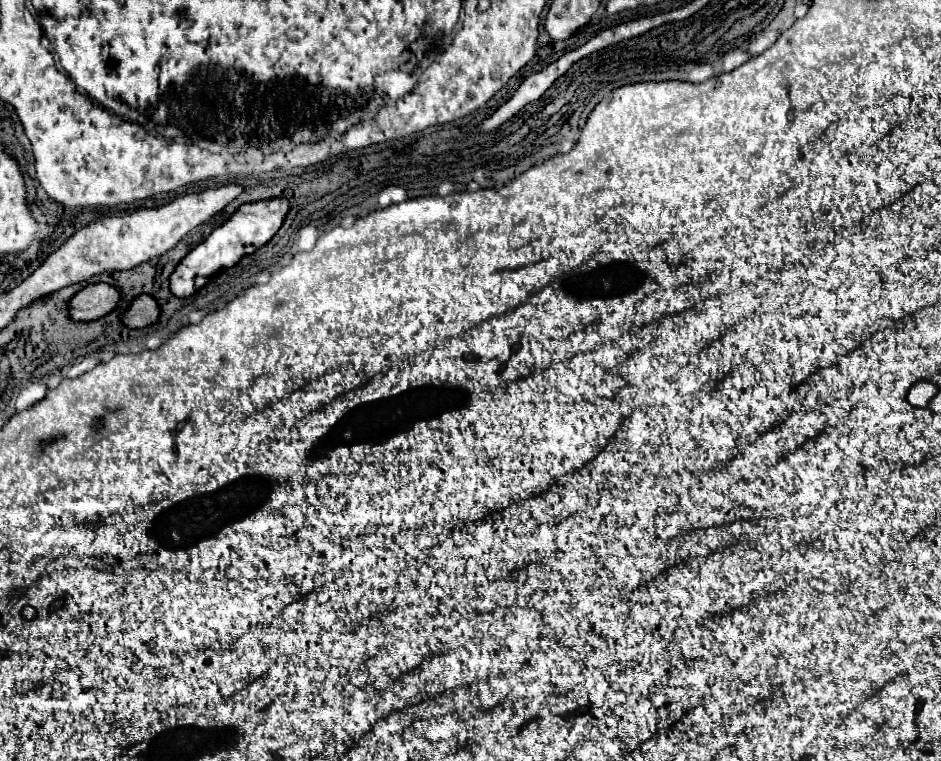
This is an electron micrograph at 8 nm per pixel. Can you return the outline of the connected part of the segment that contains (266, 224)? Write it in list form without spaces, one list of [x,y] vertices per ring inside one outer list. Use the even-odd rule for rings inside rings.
[[[268,198],[268,200],[260,200],[260,202],[242,204],[220,228],[216,228],[202,244],[198,244],[192,252],[188,252],[188,256],[178,264],[178,268],[170,276],[172,294],[178,298],[192,296],[196,292],[194,280],[198,276],[210,278],[226,268],[236,266],[244,256],[262,248],[280,230],[288,210],[290,210],[290,202],[286,198]]]

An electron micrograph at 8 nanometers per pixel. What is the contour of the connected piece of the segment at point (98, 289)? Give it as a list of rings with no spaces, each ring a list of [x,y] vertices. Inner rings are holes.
[[[90,284],[82,288],[72,300],[70,300],[70,318],[72,320],[98,320],[112,310],[116,310],[120,302],[120,290],[112,284]]]

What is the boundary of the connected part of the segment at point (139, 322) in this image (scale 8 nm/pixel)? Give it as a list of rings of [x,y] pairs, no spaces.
[[[148,294],[138,296],[122,316],[128,328],[144,328],[144,326],[156,324],[158,318],[160,318],[160,304]]]

